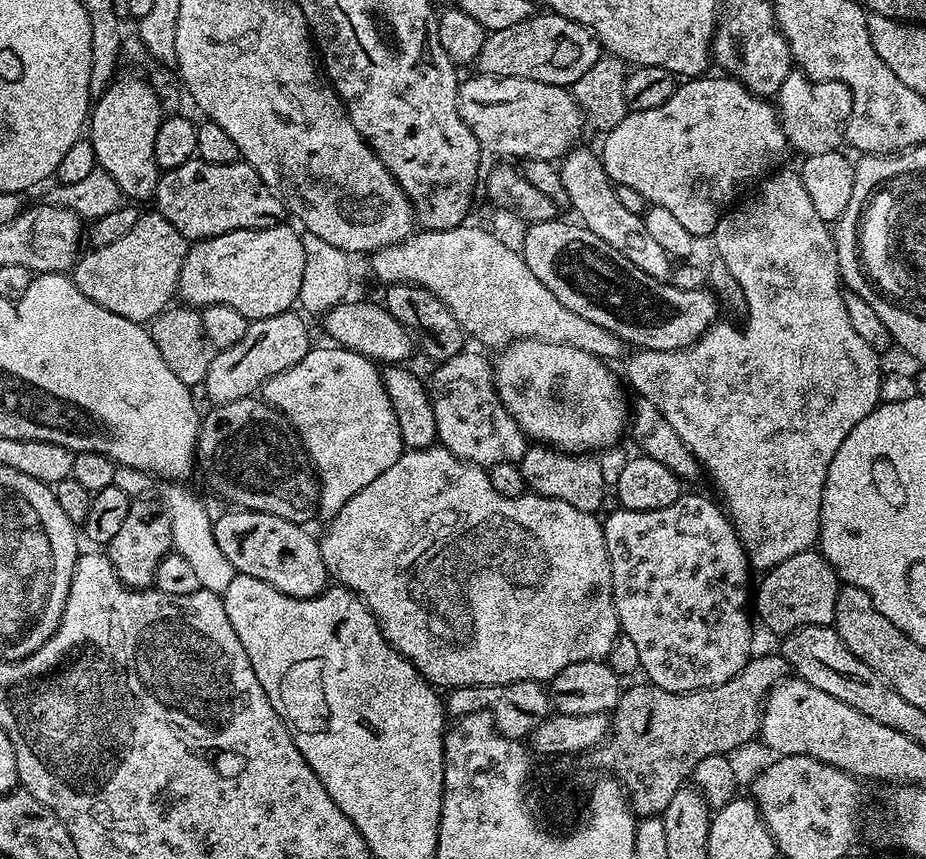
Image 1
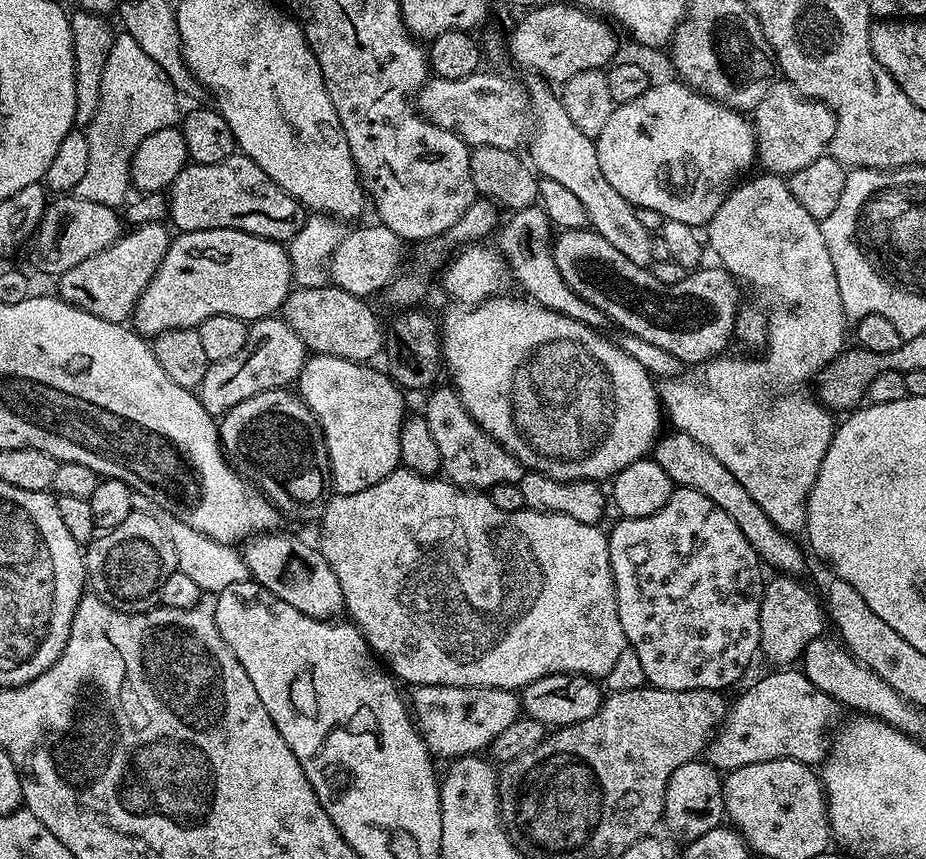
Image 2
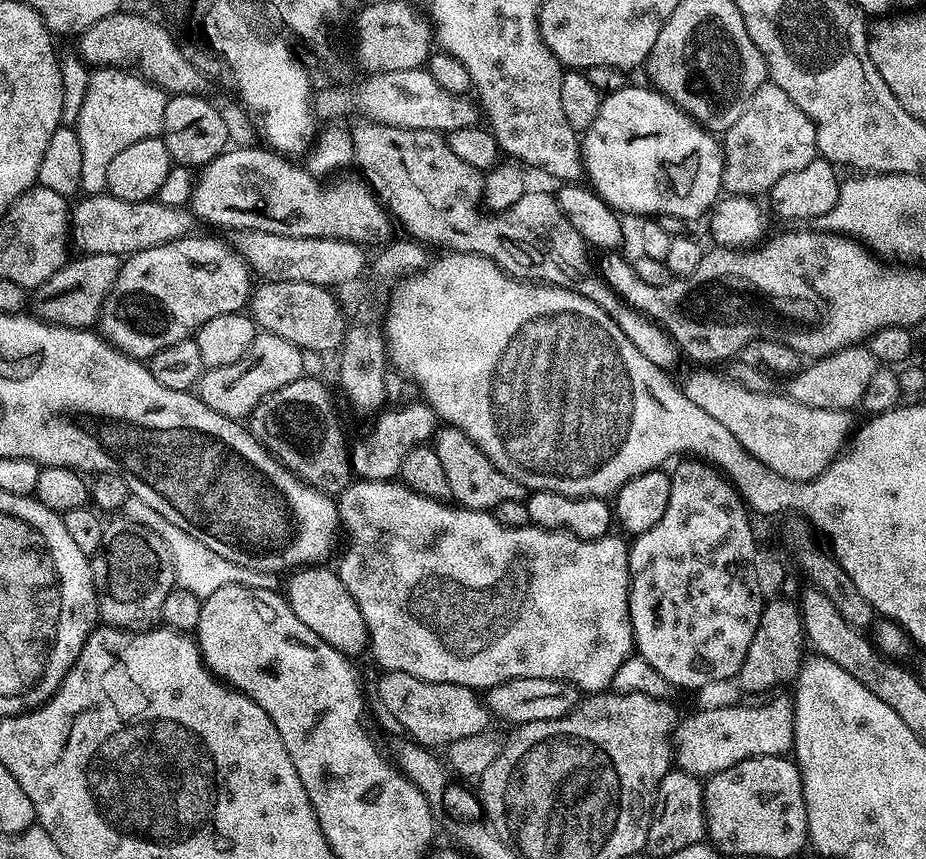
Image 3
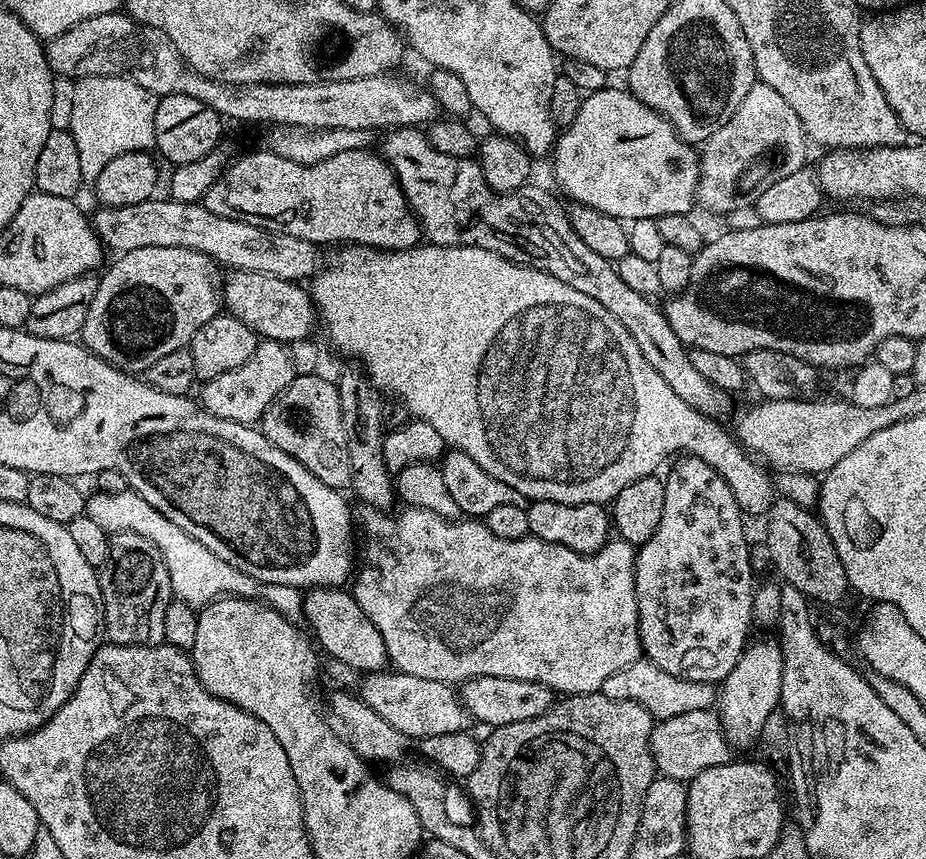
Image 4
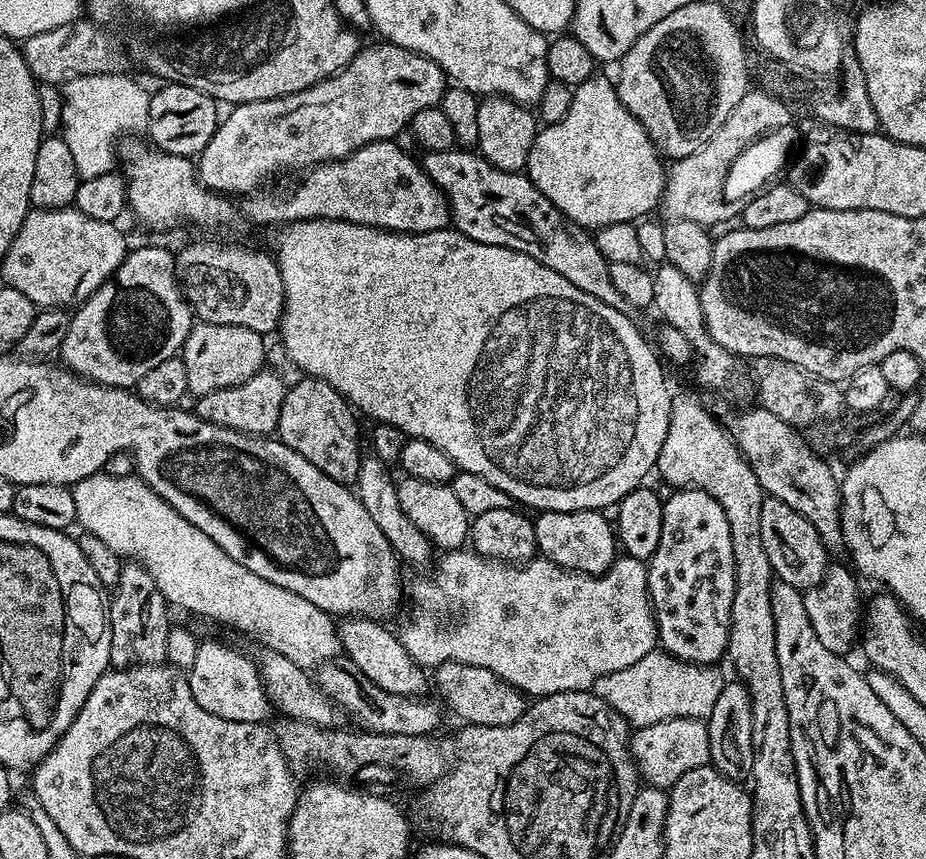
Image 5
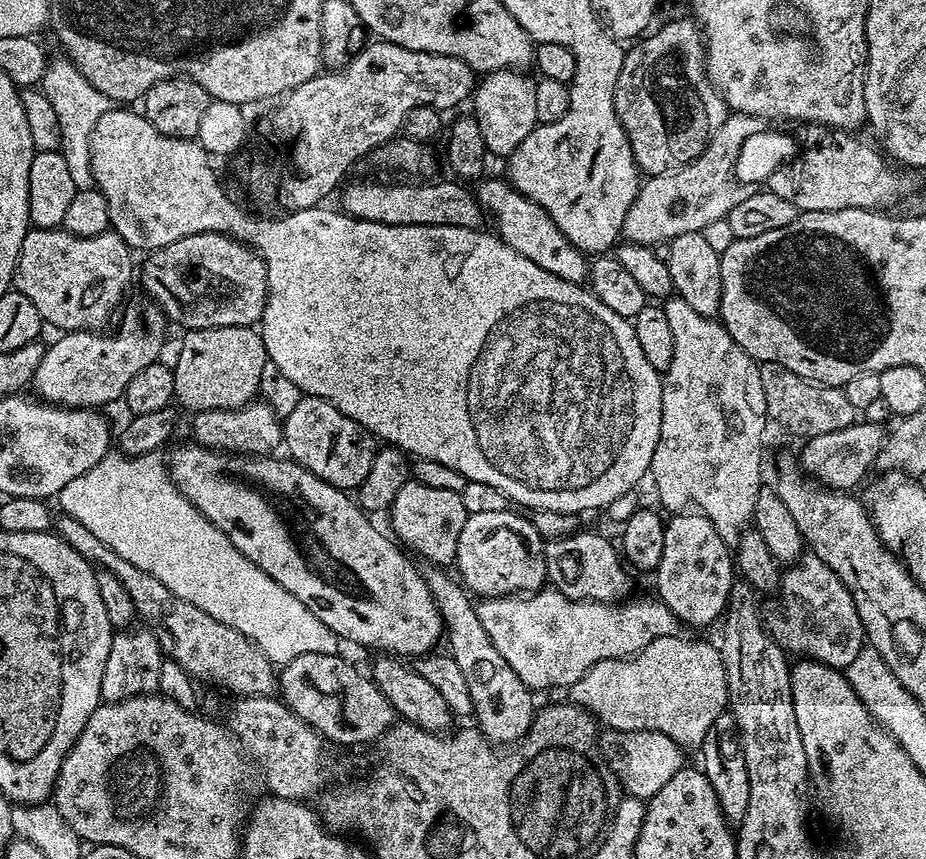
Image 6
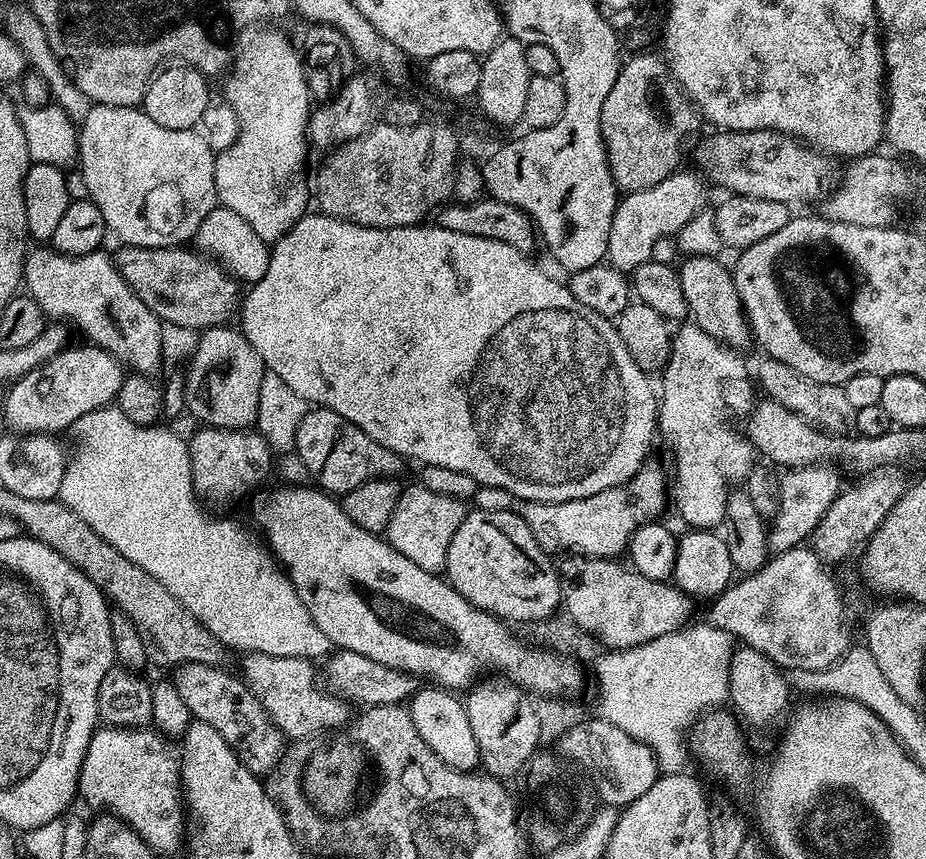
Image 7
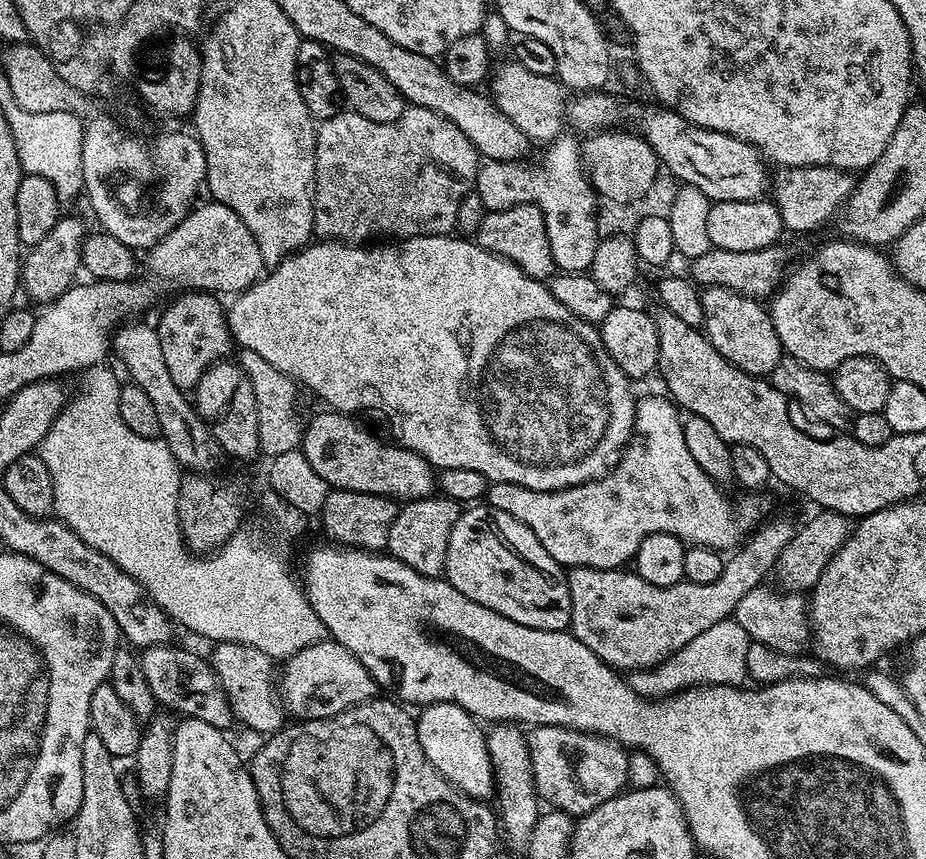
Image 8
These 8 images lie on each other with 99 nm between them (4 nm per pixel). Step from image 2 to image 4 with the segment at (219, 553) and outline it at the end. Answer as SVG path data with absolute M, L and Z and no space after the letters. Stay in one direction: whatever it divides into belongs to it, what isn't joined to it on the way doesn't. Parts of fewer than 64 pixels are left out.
M129 490L118 494L106 494L97 491L95 495L87 497L86 515L94 518L94 522L98 522L98 526L102 526L110 534L133 532L142 534L142 538L150 538L150 542L158 546L162 562L166 562L166 570L170 570L170 586L175 599L199 610L221 596L242 596L269 604L271 608L278 610L278 614L290 621L295 621L301 615L301 589L281 584L264 584L258 578L230 566L230 562L222 562L222 558L218 558L214 550L206 550L206 546L190 538L190 534L186 534L182 526L174 526L174 522L170 522L166 514L158 514L158 510L154 510L154 506L150 506L150 502L146 502L146 498L142 498L137 492Z

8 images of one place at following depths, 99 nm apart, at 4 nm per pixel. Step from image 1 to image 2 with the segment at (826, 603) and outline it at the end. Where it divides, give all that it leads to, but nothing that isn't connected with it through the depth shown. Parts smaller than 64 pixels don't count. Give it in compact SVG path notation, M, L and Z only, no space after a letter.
M783 574L769 579L764 585L764 597L760 603L760 652L772 666L792 666L803 657L811 640L825 635L826 608L807 588L803 579Z

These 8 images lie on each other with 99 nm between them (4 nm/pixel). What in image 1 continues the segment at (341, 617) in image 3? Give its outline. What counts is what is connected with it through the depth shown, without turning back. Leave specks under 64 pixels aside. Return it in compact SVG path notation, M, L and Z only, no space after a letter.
M228 511L232 512L220 518L218 516L213 521L215 541L239 575L258 578L282 590L282 594L303 600L318 596L329 587L330 577L322 562L317 537L312 537L305 525L295 524L286 518L278 518L265 512Z

